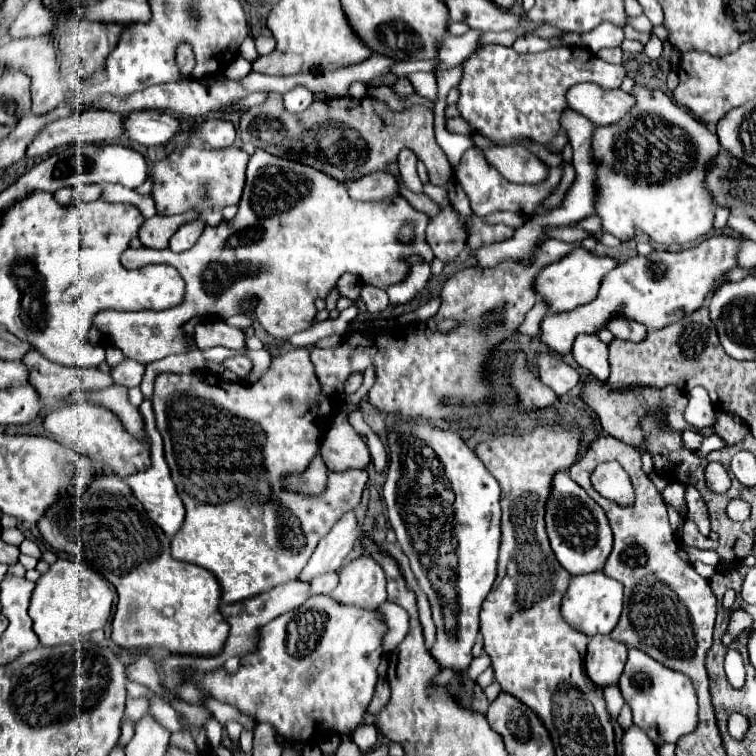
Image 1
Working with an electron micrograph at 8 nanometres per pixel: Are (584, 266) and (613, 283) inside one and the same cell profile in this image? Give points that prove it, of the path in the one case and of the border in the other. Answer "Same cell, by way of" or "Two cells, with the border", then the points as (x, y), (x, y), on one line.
Two cells, with the border (548, 312), (554, 314), (564, 313), (594, 301), (605, 275), (618, 264)

